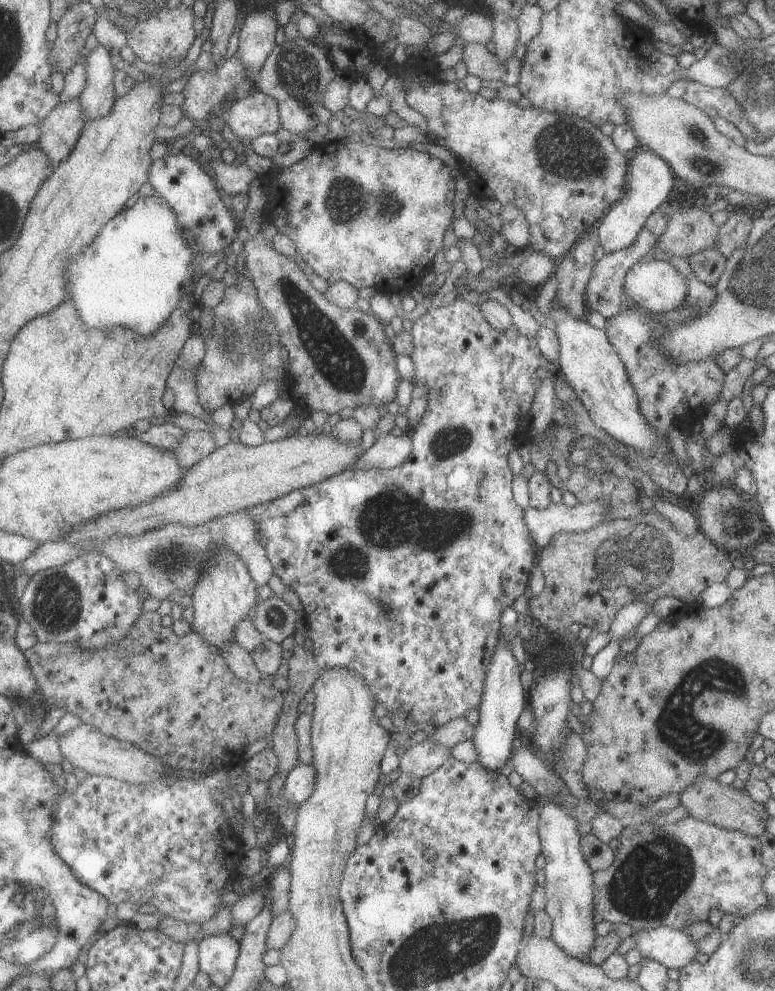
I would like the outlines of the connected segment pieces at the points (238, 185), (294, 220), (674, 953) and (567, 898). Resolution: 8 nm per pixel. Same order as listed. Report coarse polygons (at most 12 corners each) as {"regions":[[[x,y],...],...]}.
{"regions":[[[216,162],[211,176],[225,194],[247,194],[255,174],[245,163]],[[326,140],[261,177],[264,216],[331,284],[431,271],[453,170]],[[661,925],[637,936],[641,957],[683,968],[698,952],[684,931]],[[539,806],[550,939],[584,963],[596,937],[594,880],[577,821]]]}

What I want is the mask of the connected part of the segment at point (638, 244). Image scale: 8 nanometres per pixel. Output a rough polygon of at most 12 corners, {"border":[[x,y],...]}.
{"border":[[645,227],[627,248],[604,253],[592,268],[587,311],[615,316],[626,272],[658,241]]}

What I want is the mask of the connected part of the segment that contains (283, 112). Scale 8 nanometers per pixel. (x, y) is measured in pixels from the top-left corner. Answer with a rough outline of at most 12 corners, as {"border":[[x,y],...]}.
{"border":[[299,36],[271,49],[250,86],[275,100],[297,135],[330,122],[322,96],[336,77]]}

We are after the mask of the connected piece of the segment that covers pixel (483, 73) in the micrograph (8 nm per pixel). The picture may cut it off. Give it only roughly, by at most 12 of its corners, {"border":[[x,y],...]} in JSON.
{"border":[[466,43],[462,62],[480,80],[503,80],[505,65],[481,43]]}

